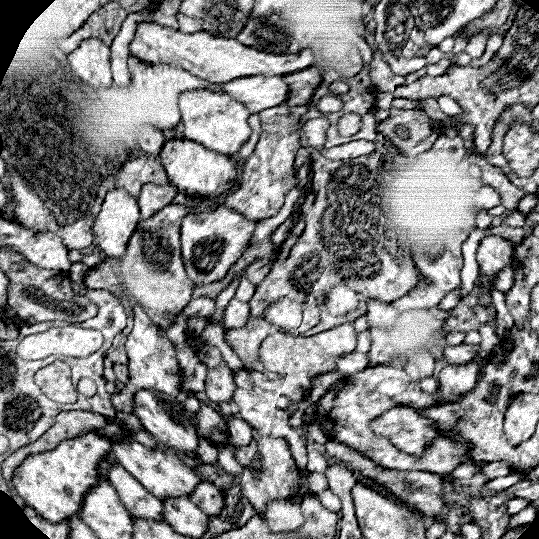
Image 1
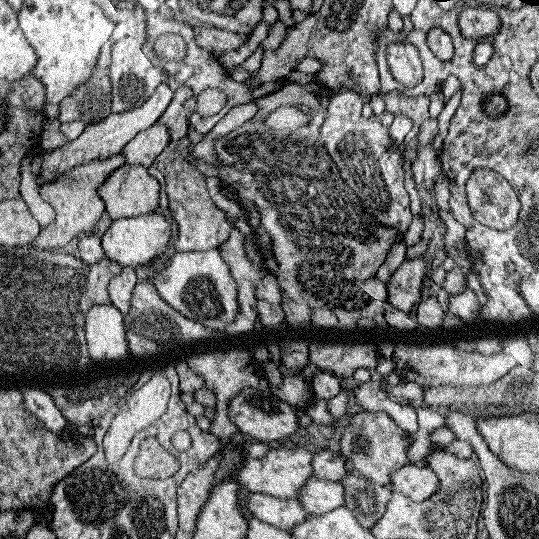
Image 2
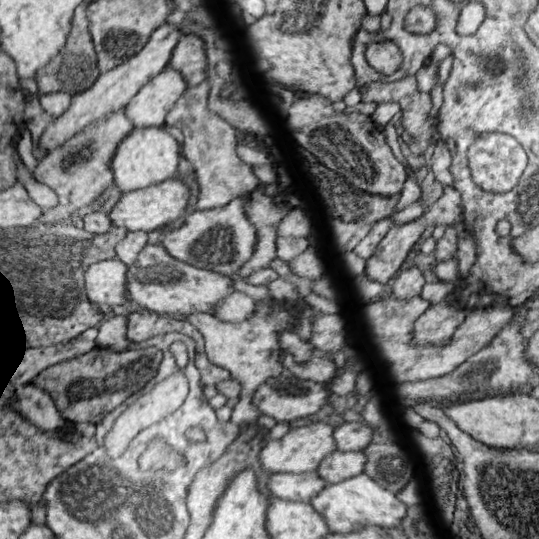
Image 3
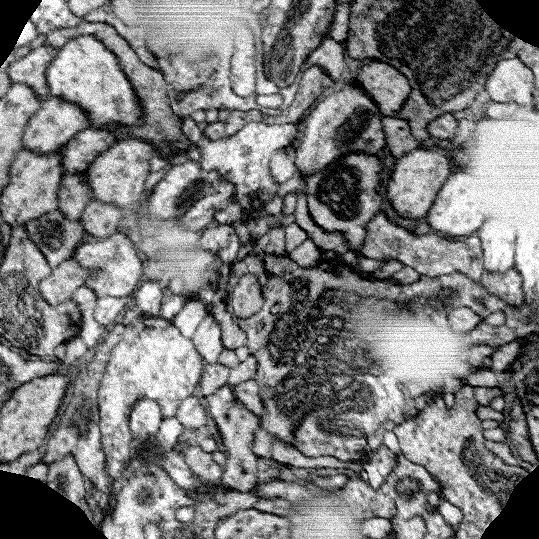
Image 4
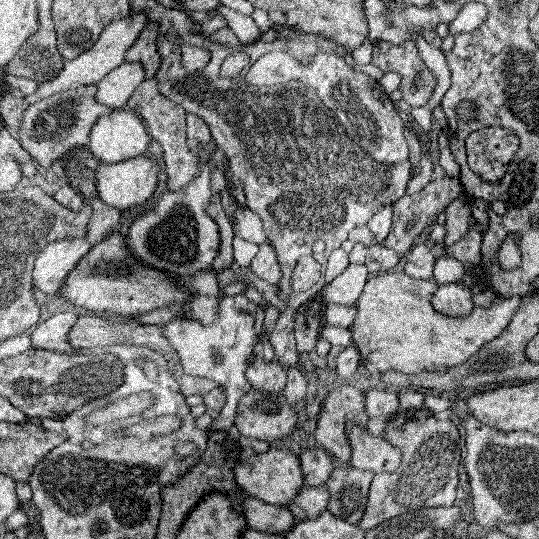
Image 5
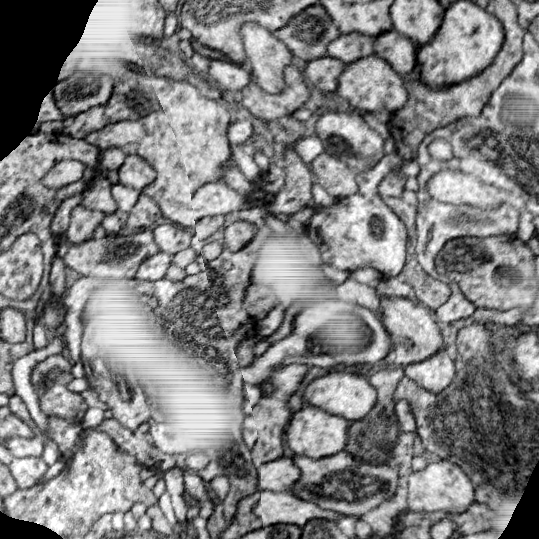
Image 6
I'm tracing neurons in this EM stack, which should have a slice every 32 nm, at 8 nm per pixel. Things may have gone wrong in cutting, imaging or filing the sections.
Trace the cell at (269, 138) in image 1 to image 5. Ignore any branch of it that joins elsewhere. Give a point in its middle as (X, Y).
(166, 124)

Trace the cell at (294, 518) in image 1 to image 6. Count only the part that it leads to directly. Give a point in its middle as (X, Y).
(267, 53)

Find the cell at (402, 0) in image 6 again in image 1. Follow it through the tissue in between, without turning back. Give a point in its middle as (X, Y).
(106, 516)

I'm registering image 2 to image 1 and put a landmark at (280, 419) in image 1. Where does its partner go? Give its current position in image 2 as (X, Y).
(371, 394)

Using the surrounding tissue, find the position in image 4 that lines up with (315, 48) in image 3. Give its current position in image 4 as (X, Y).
(446, 451)

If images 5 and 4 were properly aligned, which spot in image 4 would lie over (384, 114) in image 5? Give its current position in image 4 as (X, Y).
(350, 449)

